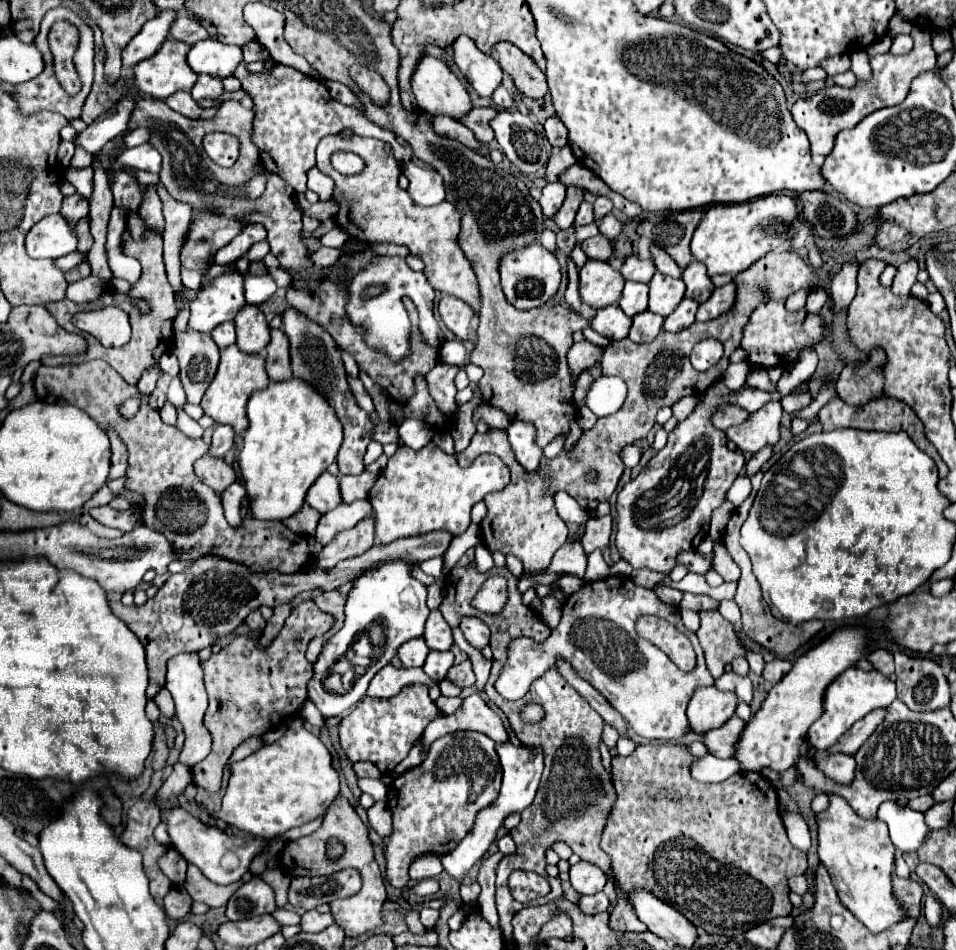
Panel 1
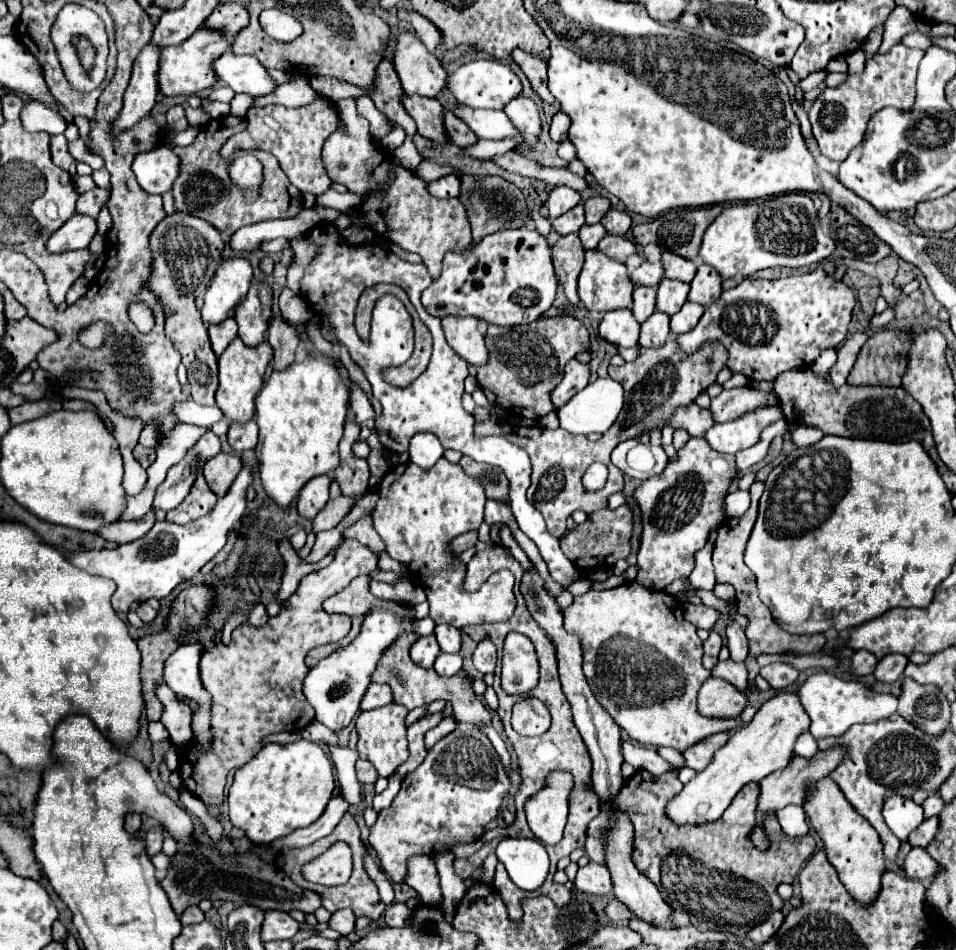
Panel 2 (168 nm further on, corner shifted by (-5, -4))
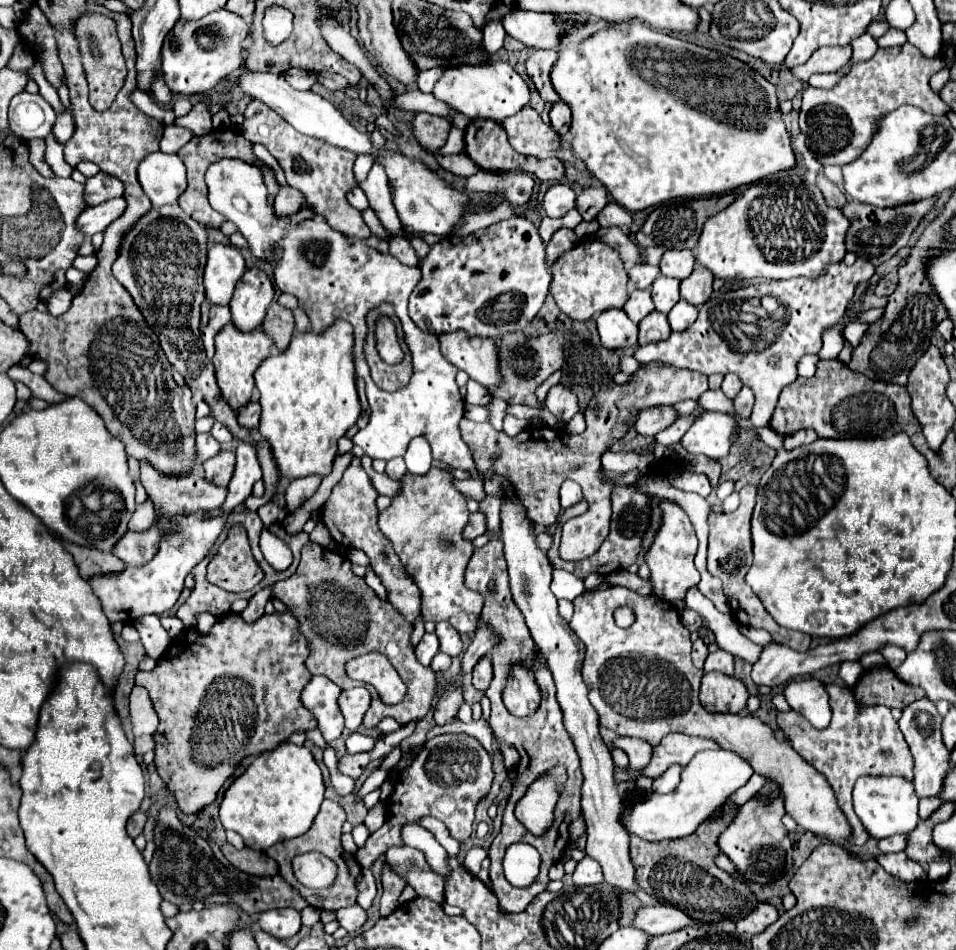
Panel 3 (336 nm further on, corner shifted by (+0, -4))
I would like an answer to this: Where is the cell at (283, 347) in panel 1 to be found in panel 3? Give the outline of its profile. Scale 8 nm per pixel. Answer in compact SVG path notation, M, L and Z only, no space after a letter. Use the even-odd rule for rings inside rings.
M277 301L269 305L267 315L263 319L263 331L273 339L273 343L277 345L277 349L283 353L283 349L287 349L287 345L291 343L293 337L293 313L285 307L281 307Z

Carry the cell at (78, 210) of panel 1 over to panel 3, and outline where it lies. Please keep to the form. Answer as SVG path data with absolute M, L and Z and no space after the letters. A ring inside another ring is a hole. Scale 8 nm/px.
M97 173L95 177L87 179L85 183L85 201L87 207L101 205L103 201L123 197L123 183L107 173Z

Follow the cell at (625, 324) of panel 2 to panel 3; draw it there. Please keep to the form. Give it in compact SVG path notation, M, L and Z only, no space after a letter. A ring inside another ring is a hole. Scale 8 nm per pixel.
M607 309L597 317L597 331L605 347L619 349L637 345L637 325L623 309Z

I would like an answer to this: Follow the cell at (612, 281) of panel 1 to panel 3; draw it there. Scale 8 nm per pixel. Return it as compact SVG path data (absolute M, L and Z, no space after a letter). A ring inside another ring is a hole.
M585 239L575 245L575 249L563 253L563 257L559 257L559 261L551 267L551 273L551 295L555 297L559 309L575 321L587 321L607 309L622 308L629 297L629 277L623 269L619 253L597 239Z

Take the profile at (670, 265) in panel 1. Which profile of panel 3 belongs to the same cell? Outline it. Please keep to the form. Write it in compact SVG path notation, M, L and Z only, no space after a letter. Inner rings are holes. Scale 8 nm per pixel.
M665 251L661 257L661 273L675 279L685 279L693 271L693 251Z

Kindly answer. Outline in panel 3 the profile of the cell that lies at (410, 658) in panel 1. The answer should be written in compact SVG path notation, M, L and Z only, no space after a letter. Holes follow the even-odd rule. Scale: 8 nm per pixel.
M425 633L423 639L419 641L419 645L415 647L415 655L417 655L417 661L425 667L429 667L431 659L435 657L435 653L439 651L439 641L437 641L437 635L435 633Z

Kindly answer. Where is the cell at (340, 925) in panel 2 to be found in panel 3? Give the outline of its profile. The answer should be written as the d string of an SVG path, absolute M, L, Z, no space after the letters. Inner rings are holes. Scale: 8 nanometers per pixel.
M351 905L351 907L347 907L347 909L339 909L335 915L337 915L337 923L339 923L343 929L347 929L349 933L359 931L361 925L365 923L365 919L367 919L365 911L363 911L359 905Z

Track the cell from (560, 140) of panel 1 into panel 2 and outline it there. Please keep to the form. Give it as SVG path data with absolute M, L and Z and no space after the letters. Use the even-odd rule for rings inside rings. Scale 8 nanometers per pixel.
M558 111L554 117L552 117L552 125L550 125L550 137L554 141L566 141L568 139L568 129L570 129L570 117L562 111Z

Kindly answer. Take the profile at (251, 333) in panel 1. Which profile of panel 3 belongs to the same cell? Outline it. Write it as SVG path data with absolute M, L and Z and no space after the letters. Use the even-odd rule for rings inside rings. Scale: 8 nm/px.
M247 269L235 287L233 299L229 303L233 325L243 331L255 331L275 297L275 285L269 275L261 269Z

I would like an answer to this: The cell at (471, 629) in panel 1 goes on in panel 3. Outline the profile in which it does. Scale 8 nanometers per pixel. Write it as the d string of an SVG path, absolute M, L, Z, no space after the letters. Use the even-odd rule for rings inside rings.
M481 657L481 661L473 669L473 685L479 691L485 691L493 679L493 669L491 669L491 659Z

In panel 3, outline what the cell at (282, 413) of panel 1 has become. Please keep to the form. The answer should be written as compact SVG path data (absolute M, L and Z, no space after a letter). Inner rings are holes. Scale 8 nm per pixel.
M337 321L323 335L311 331L295 333L285 353L267 357L255 371L255 387L261 393L259 433L269 441L281 477L329 475L337 455L337 439L361 415L351 355L351 329L347 321Z

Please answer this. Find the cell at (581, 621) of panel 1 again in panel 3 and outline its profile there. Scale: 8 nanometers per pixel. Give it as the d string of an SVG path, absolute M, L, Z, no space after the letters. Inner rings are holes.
M607 587L601 591L585 591L575 601L575 613L571 619L571 629L577 633L577 637L585 643L585 661L583 661L583 681L589 687L589 701L595 707L599 721L603 727L619 733L621 737L637 737L645 739L651 747L659 745L659 741L667 733L683 733L683 735L695 735L695 737L707 737L717 741L723 749L731 749L741 753L749 759L751 767L759 775L771 777L781 787L783 799L785 799L785 811L797 821L799 827L805 831L811 831L827 841L833 841L841 847L847 847L847 833L851 833L851 825L847 825L847 817L843 817L843 811L839 809L839 803L835 801L835 793L831 793L831 785L827 785L827 779L813 769L787 741L779 741L771 727L767 727L763 721L749 713L709 713L699 703L699 685L703 671L697 669L691 661L691 639L689 631L679 621L679 611L673 603L663 601L655 595L639 595L635 591L629 591L625 587ZM619 607L631 607L637 613L637 619L631 627L623 629L617 627L613 611Z

